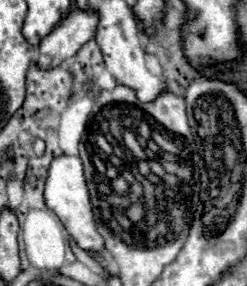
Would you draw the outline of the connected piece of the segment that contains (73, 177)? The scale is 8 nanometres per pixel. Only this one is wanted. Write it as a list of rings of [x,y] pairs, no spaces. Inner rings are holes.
[[[60,155],[60,157],[52,159],[50,169],[48,169],[44,199],[46,199],[48,209],[52,209],[58,215],[58,219],[62,221],[66,231],[74,237],[74,241],[84,251],[102,251],[104,253],[104,241],[102,241],[100,233],[94,227],[92,205],[90,205],[90,197],[88,197],[88,189],[86,189],[82,163],[80,163],[78,157],[74,157],[74,155]]]

